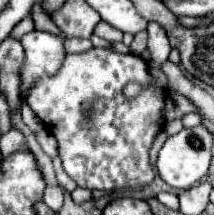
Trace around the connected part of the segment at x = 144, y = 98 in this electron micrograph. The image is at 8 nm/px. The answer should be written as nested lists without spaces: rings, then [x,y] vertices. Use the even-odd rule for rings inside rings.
[[[92,47],[84,53],[66,55],[62,67],[52,77],[42,77],[34,81],[30,89],[24,91],[24,103],[34,111],[34,115],[50,129],[58,141],[62,167],[68,177],[78,187],[88,187],[92,191],[114,191],[124,187],[142,187],[152,183],[154,169],[148,161],[148,149],[154,137],[164,127],[164,97],[166,93],[156,91],[150,85],[148,63],[138,55],[122,55],[110,49]],[[128,83],[146,85],[140,95],[128,99],[124,87]]]

